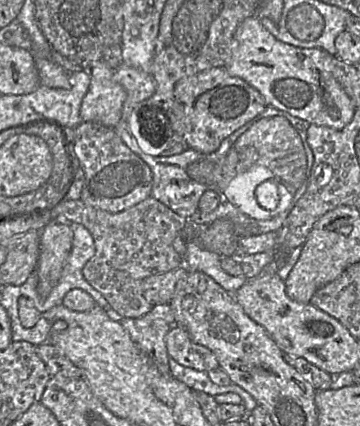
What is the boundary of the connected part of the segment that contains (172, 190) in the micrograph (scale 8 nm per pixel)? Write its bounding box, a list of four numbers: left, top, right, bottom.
[113,65,314,238]

